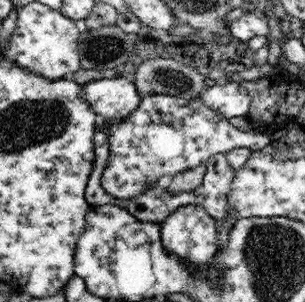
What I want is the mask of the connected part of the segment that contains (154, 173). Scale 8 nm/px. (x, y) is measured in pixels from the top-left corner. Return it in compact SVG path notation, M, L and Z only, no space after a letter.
M155 94L153 96L143 96L141 104L135 112L131 113L121 124L108 124L106 120L98 120L96 130L105 127L109 130L111 137L112 157L110 166L103 172L103 187L115 198L137 198L141 196L149 184L155 184L157 180L166 181L177 174L177 172L187 171L201 164L206 163L214 156L225 154L233 148L248 148L253 151L261 150L269 144L271 138L269 134L257 133L255 130L241 131L231 125L229 119L223 117L221 113L207 108L200 98L193 98L188 102L181 97Z

